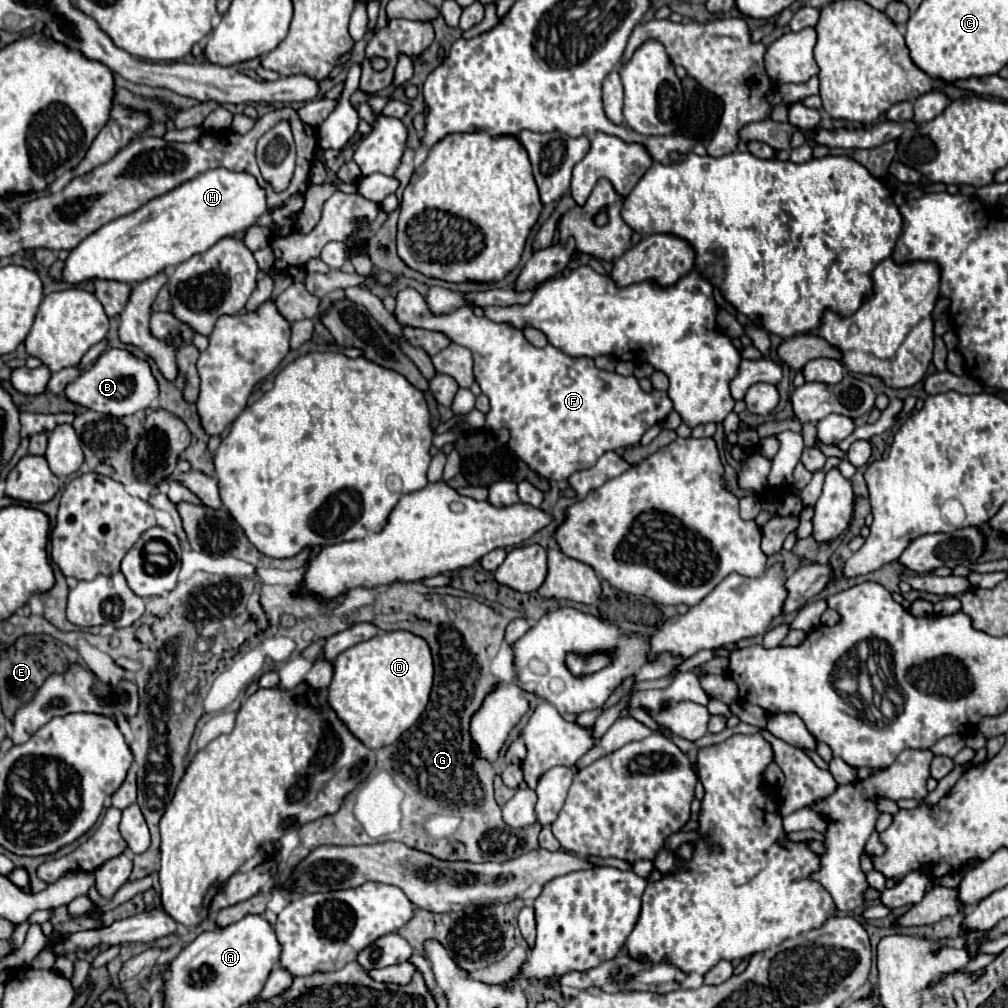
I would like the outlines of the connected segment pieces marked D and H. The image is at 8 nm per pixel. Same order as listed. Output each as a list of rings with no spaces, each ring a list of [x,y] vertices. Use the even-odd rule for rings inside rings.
[[[378,631],[370,641],[362,641],[342,651],[332,665],[334,677],[328,687],[330,709],[334,709],[338,719],[350,729],[350,733],[354,733],[354,737],[358,737],[370,749],[392,745],[404,731],[408,731],[418,721],[428,703],[434,679],[430,647],[422,637],[416,637],[408,631]]]
[[[222,167],[210,169],[82,239],[64,261],[62,281],[68,285],[94,279],[140,283],[166,267],[176,267],[192,255],[204,253],[218,239],[248,229],[262,213],[266,213],[266,197],[252,175]]]

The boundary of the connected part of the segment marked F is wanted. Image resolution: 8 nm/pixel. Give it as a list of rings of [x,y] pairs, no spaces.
[[[404,289],[396,295],[394,317],[400,325],[422,327],[428,331],[446,333],[446,337],[472,351],[474,377],[482,393],[490,399],[490,411],[486,413],[486,429],[508,429],[508,447],[538,475],[546,479],[568,479],[580,469],[590,469],[596,459],[606,451],[618,451],[640,443],[644,431],[656,423],[662,423],[672,411],[672,401],[664,391],[644,393],[636,377],[622,377],[618,373],[600,371],[592,359],[572,359],[554,345],[542,349],[530,345],[518,327],[506,323],[494,323],[486,317],[476,317],[472,309],[462,307],[448,315],[432,315],[424,297],[414,289]]]

